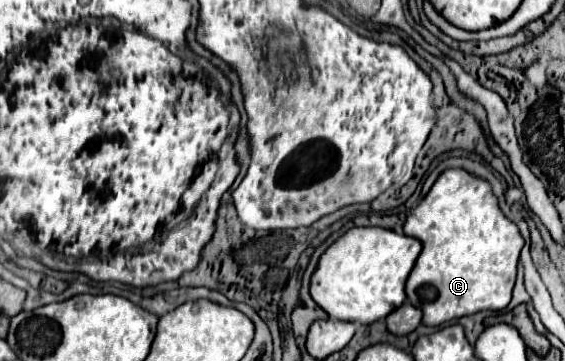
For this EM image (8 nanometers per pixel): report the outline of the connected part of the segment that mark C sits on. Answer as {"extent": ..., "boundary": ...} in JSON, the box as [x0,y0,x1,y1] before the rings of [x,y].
{"extent":[403,169,523,327],"boundary":[[[463,169],[443,171],[425,199],[409,213],[403,225],[403,233],[419,239],[423,245],[421,255],[417,257],[417,263],[405,285],[407,301],[423,311],[423,325],[435,327],[445,321],[473,315],[477,311],[499,311],[509,305],[523,237],[517,225],[501,213],[491,185],[485,179],[473,177]]]}

